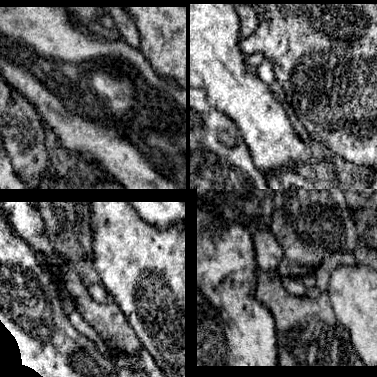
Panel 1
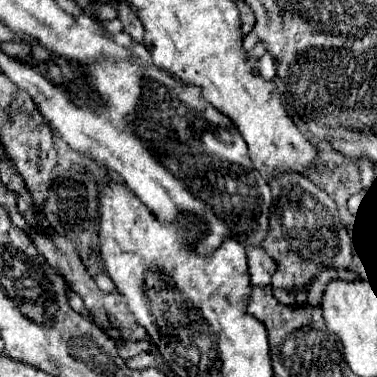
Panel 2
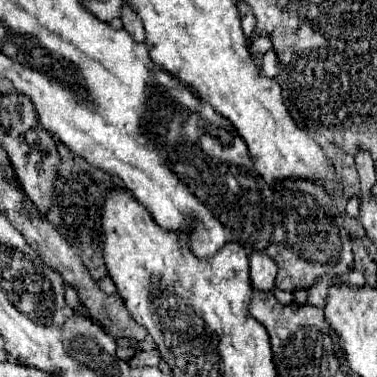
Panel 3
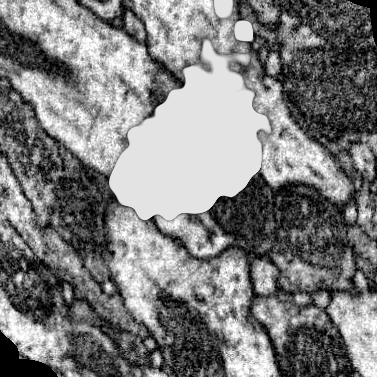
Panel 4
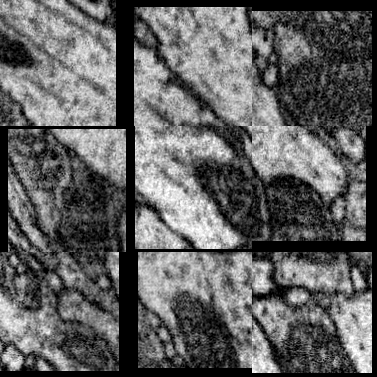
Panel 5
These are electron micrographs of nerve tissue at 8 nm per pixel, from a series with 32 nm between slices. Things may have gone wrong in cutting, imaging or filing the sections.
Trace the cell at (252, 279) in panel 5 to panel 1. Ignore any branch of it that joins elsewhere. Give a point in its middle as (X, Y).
(269, 255)

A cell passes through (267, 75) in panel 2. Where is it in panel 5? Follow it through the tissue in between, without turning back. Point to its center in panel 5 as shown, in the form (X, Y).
(270, 76)

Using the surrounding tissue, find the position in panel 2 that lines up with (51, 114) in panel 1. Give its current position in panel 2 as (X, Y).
(54, 108)

